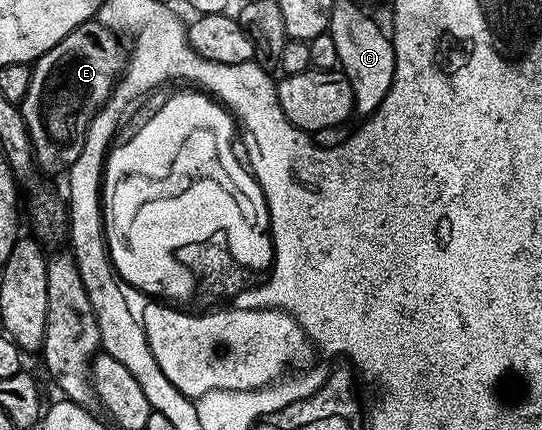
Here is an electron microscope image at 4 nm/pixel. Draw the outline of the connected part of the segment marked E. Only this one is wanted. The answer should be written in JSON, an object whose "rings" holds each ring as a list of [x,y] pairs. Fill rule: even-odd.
{"rings":[[[92,19],[78,25],[61,43],[57,43],[47,53],[42,53],[34,62],[29,79],[29,91],[25,91],[25,99],[21,106],[27,130],[31,136],[31,149],[35,153],[35,163],[40,170],[47,173],[66,174],[73,163],[81,155],[85,147],[87,129],[91,120],[99,114],[99,108],[111,97],[124,68],[125,49],[119,46],[120,38],[111,30]]]}

